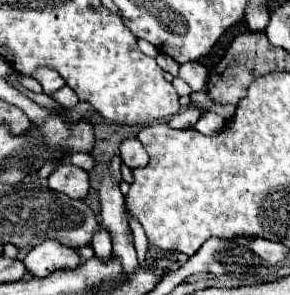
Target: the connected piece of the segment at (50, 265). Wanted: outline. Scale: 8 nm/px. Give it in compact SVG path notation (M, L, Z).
M43 241L35 245L25 257L27 271L35 277L47 277L59 269L75 269L81 265L79 251L57 241Z

